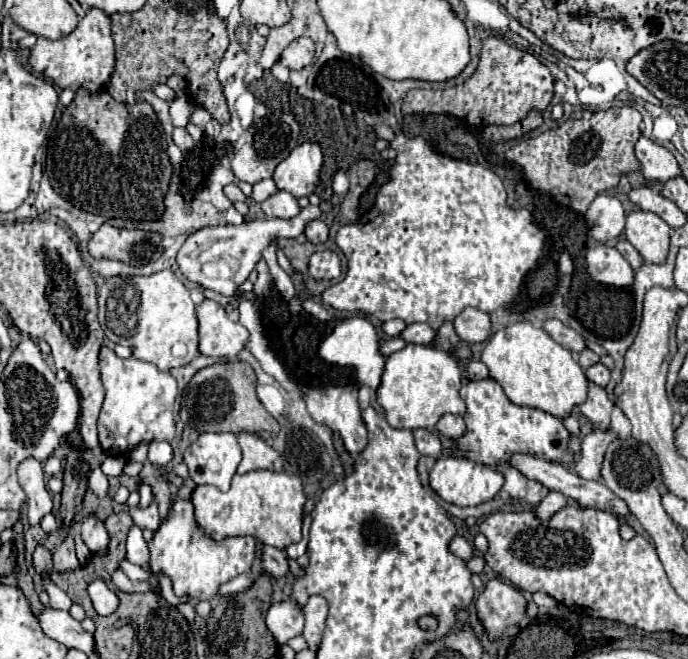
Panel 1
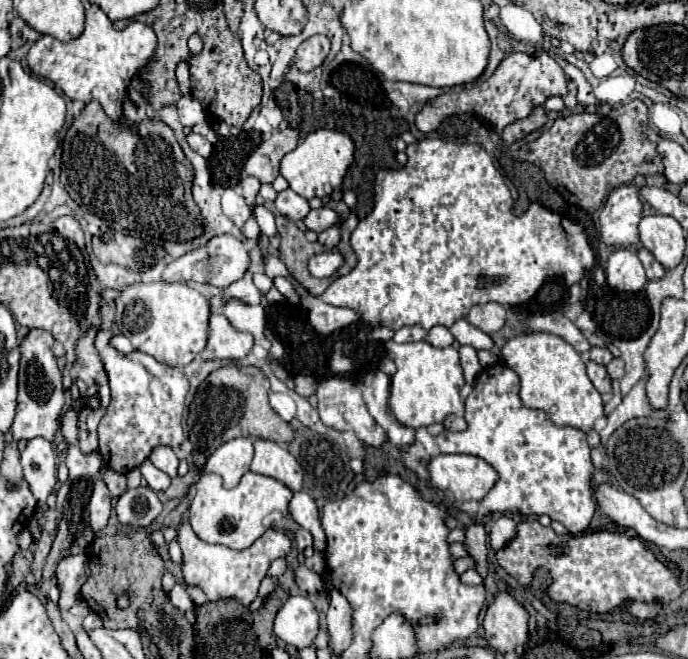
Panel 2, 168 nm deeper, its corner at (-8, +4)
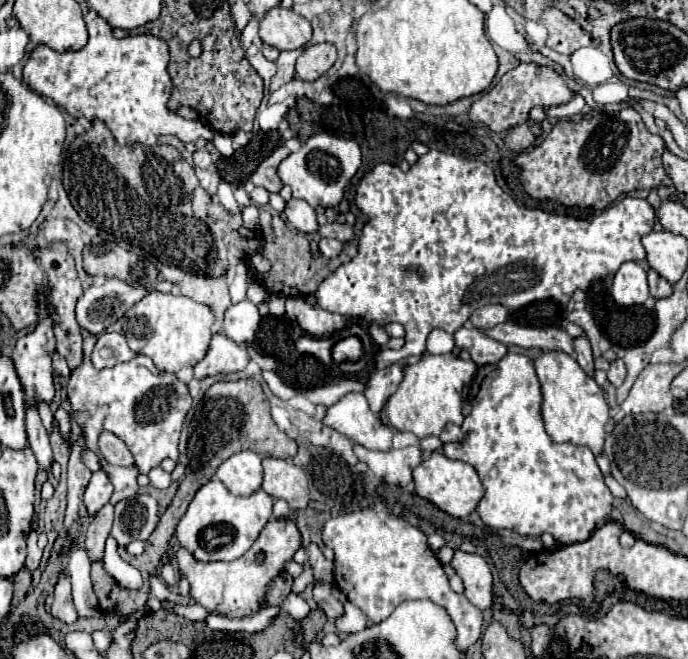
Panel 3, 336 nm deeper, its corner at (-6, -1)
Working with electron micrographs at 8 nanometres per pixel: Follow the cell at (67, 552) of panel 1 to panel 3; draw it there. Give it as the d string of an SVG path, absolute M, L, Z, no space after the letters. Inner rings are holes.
M62 576L56 584L54 604L50 608L50 614L66 624L74 624L78 620L78 614L74 612L74 604L72 604L72 596L70 596L70 578L68 576Z

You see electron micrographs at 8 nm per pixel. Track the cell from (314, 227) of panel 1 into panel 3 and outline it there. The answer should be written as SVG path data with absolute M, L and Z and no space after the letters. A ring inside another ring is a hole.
M322 238L320 240L320 252L326 258L336 258L342 252L342 248L344 248L344 244L340 240L334 240L334 238Z

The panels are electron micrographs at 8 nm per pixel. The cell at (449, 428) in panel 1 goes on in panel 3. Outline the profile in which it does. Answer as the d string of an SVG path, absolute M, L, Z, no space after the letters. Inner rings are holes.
M446 424L442 434L440 434L440 440L446 444L446 442L460 442L464 438L464 432L460 430L460 426L456 424Z

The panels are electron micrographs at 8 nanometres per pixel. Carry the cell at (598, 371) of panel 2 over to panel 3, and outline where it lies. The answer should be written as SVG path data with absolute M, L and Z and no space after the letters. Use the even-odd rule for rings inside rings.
M586 336L574 338L574 354L576 354L576 362L582 366L582 370L588 376L594 376L594 358L592 358L590 340Z

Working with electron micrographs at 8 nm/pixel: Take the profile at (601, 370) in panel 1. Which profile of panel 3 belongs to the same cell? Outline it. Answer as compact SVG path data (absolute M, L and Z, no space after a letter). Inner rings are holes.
M616 358L614 362L610 362L610 370L608 370L608 380L614 384L614 386L620 386L626 378L626 366L620 358Z

